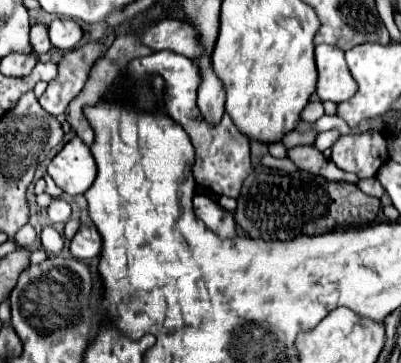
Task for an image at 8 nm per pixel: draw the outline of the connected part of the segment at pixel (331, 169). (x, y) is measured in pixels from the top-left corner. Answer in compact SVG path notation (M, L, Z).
M315 145L307 147L293 147L289 149L289 159L303 171L309 171L313 175L321 175L329 181L347 181L347 183L357 183L357 175L343 173L331 159L325 159L323 153Z

